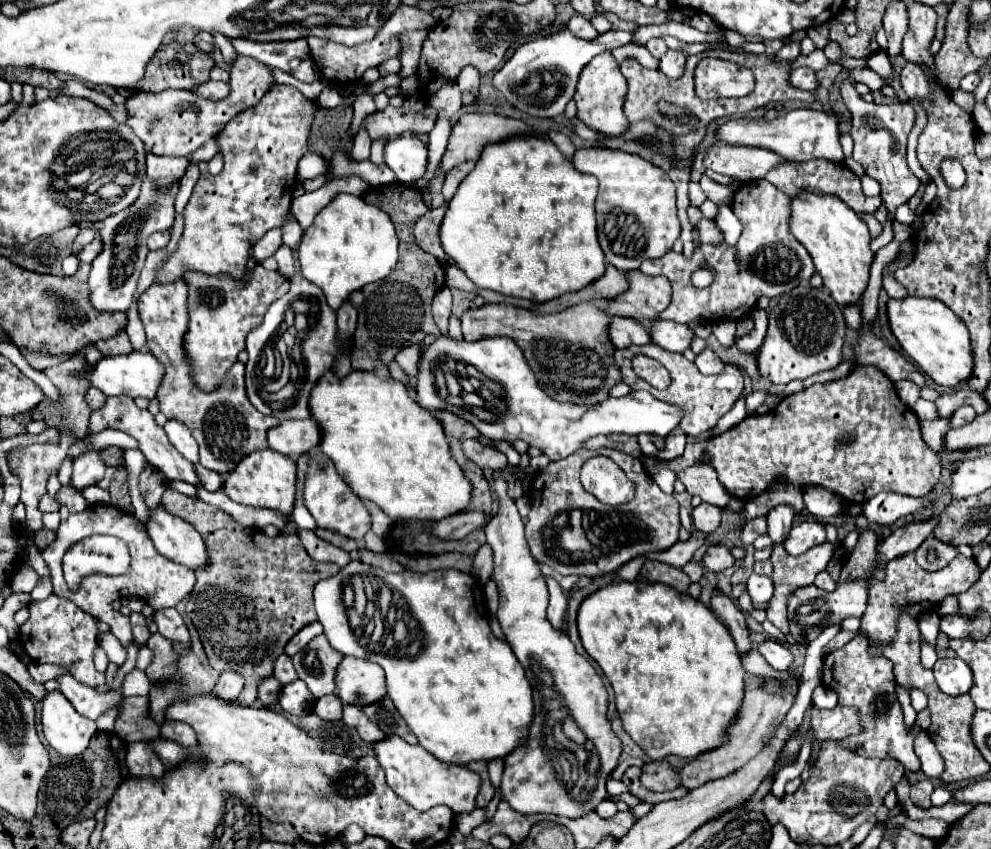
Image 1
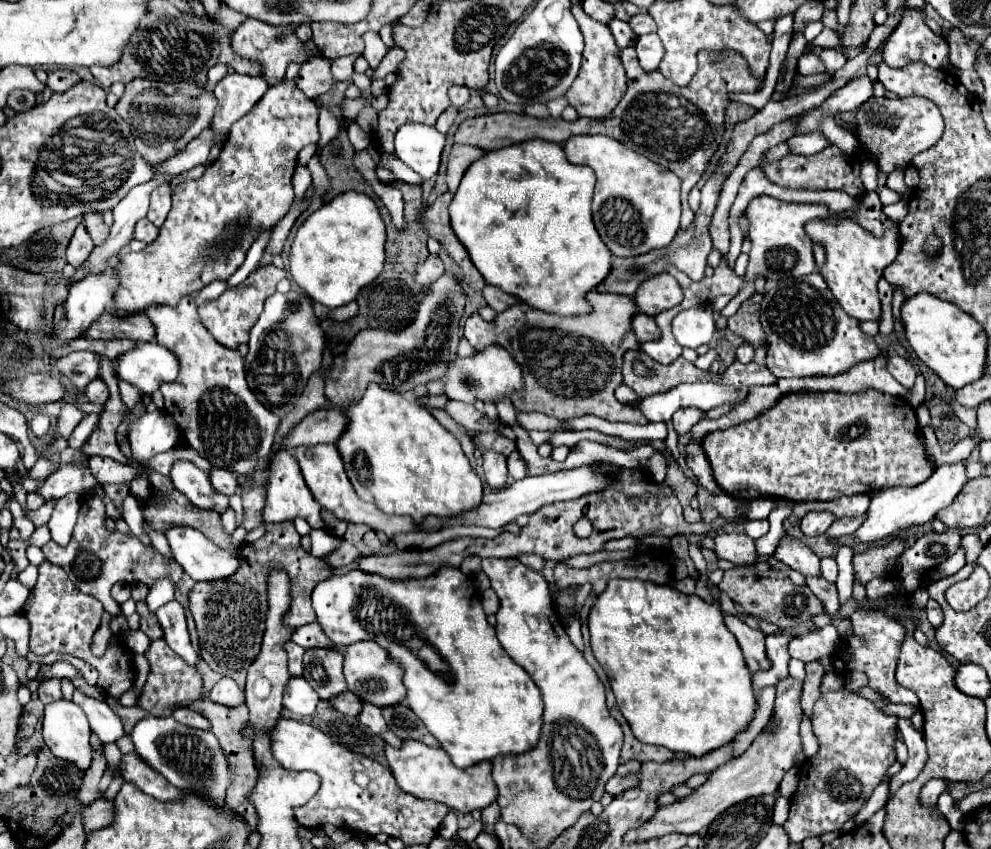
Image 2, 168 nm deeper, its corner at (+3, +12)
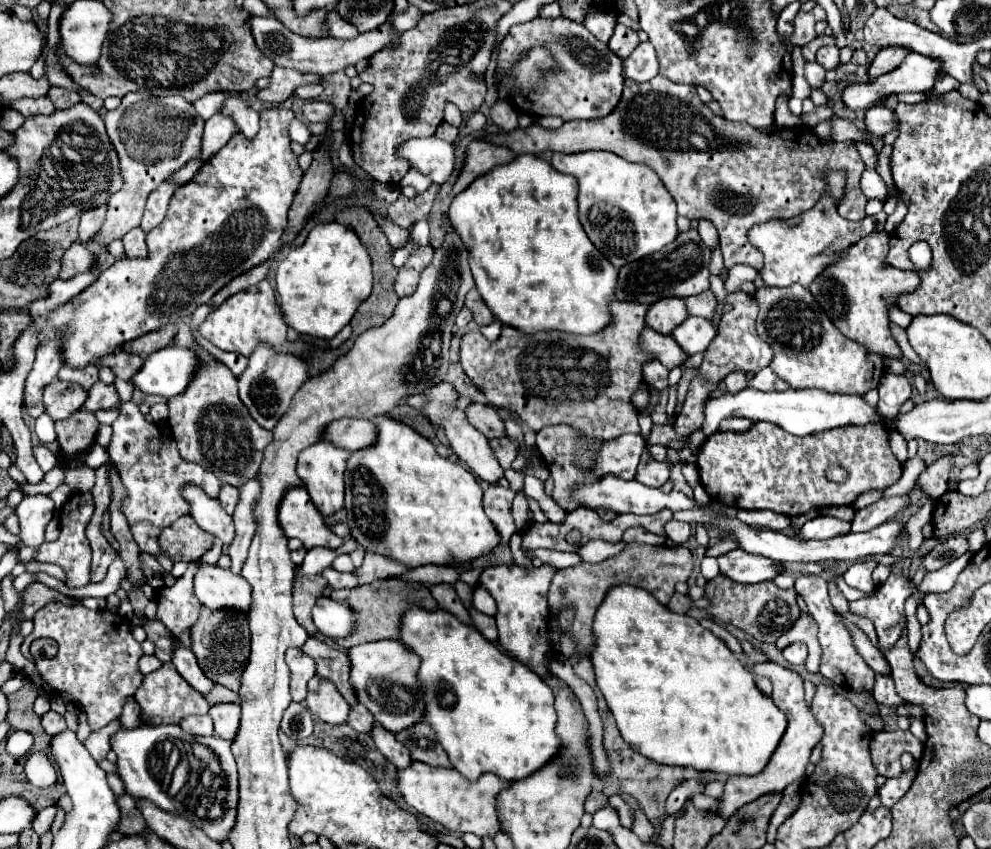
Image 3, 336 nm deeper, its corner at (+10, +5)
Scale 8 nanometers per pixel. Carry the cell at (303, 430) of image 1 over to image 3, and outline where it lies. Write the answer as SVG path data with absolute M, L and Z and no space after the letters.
M338 419L326 427L322 439L346 451L358 451L376 441L376 427L368 419Z

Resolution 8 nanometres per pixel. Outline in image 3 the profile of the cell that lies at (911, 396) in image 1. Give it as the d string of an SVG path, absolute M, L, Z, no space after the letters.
M886 371L880 385L878 385L878 391L880 391L878 411L882 415L894 417L894 415L898 415L900 405L910 399L912 385L910 385L906 375L894 375L894 373Z

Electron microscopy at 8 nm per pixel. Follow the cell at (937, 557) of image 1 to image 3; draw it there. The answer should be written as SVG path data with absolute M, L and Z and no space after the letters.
M950 535L944 541L940 541L930 553L926 553L922 557L922 567L926 571L936 571L936 569L948 565L950 561L954 561L956 557L960 557L966 551L968 551L966 537L962 537L962 535Z

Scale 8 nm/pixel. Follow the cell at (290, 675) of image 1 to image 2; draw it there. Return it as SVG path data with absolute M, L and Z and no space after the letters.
M291 642L291 644L285 646L285 650L289 654L289 672L291 672L291 676L301 676L303 674L303 654L305 654L305 648L301 648L295 642Z

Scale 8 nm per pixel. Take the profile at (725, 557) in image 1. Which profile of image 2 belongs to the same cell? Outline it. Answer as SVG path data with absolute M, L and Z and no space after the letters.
M719 534L715 538L715 554L717 558L729 560L737 566L753 566L757 564L757 550L755 550L755 540L745 536L745 534Z

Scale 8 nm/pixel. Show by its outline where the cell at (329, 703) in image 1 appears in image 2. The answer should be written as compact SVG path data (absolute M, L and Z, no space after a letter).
M343 692L341 696L337 696L337 700L331 700L329 704L345 716L359 716L361 714L361 698L355 696L353 692Z

